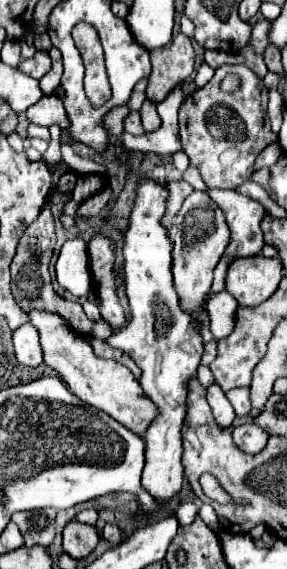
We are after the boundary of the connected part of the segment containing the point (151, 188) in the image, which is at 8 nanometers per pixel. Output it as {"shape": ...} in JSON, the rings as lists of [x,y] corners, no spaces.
{"shape":[[[144,178],[138,182],[136,188],[136,200],[134,200],[134,208],[130,212],[128,218],[128,228],[124,234],[124,284],[126,284],[126,296],[128,296],[128,304],[130,304],[130,320],[126,322],[126,326],[118,328],[114,332],[114,336],[106,338],[104,342],[114,348],[114,350],[122,350],[126,352],[142,370],[142,390],[144,394],[158,406],[158,416],[152,420],[152,424],[148,426],[144,440],[146,440],[146,466],[142,472],[142,488],[158,502],[168,504],[174,496],[180,494],[182,490],[182,422],[186,416],[186,382],[190,378],[196,376],[200,358],[202,358],[202,334],[198,328],[198,320],[190,320],[190,316],[184,312],[184,308],[180,306],[178,294],[174,290],[174,280],[172,280],[172,240],[170,240],[170,232],[162,226],[162,218],[166,214],[166,202],[168,202],[168,190],[164,184],[152,180],[152,178]]]}

